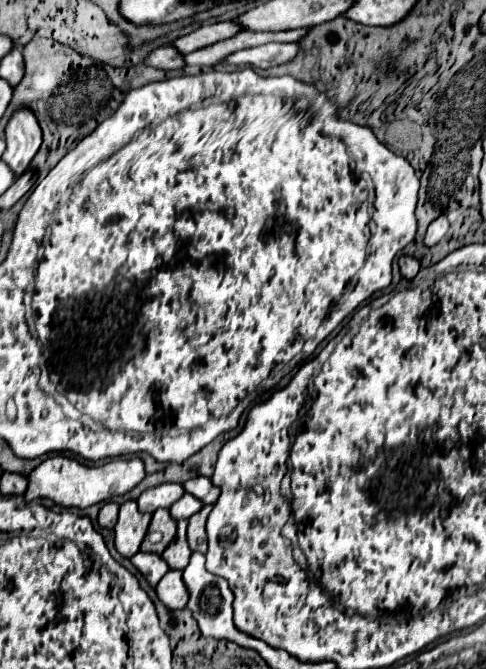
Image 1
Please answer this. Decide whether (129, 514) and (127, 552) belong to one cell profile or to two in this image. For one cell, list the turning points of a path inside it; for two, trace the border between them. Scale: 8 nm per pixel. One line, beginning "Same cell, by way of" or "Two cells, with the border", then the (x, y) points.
Same cell, by way of (129, 534)

